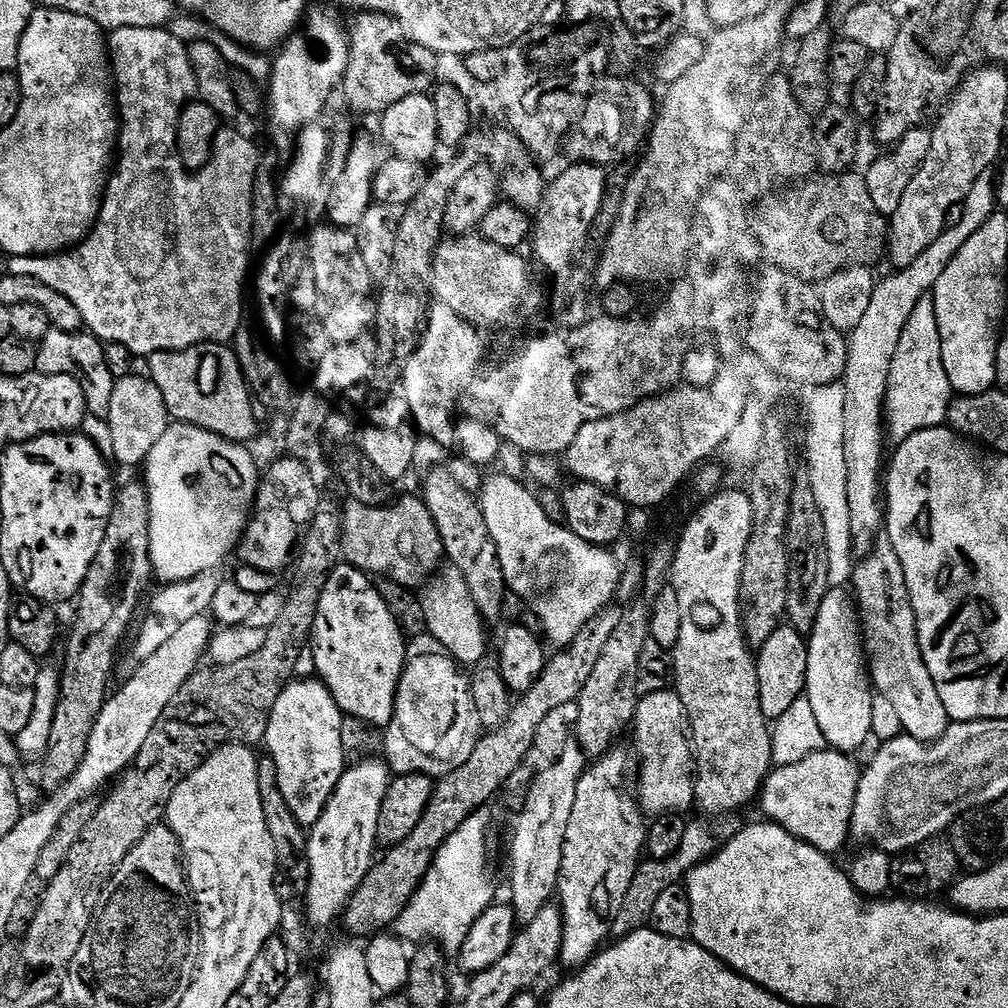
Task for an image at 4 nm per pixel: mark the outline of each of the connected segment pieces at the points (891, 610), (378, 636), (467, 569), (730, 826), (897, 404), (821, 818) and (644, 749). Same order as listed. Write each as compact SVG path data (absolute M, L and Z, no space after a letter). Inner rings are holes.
M877 539L867 549L864 561L852 569L851 591L860 610L860 627L866 649L866 663L872 687L886 697L898 714L903 735L913 736L923 744L937 740L950 723L946 706L938 698L936 680L929 661L920 649L914 606L908 601L908 587L901 553L888 540Z
M337 563L316 602L310 655L315 675L345 717L363 720L377 730L383 729L383 724L391 725L396 687L406 659L404 640L393 609L376 593L373 581L351 564Z
M437 466L423 475L425 478L420 497L439 532L445 559L460 572L482 619L491 624L501 616L507 593L507 585L497 558L497 548L486 528L484 512L477 497L473 493L471 495L447 468Z
M736 814L721 816L713 819L711 823L704 818L699 818L700 820L689 819L686 834L682 837L678 850L674 850L674 854L670 854L670 858L665 860L648 858L636 869L634 882L630 882L630 890L626 890L626 898L622 898L622 906L612 918L611 935L616 938L629 936L630 933L645 927L651 918L651 911L654 910L654 902L657 902L658 898L661 897L661 893L664 893L670 886L680 884L692 869L704 863L709 856L719 852L732 837L737 836L742 827L740 818Z
M931 295L919 300L914 306L914 314L910 314L910 322L906 322L906 330L902 330L902 342L898 342L898 351L894 353L894 362L890 366L890 382L886 401L886 432L893 441L899 442L910 438L910 434L918 434L918 430L941 427L948 418L948 405L952 403L954 393L950 386L950 378L946 378L946 366L942 366L942 342L938 334L938 318L936 306Z
M823 750L812 752L801 761L794 762L793 765L782 765L773 767L765 778L760 789L758 805L765 812L767 819L773 824L782 826L794 838L814 846L819 852L837 854L844 848L844 843L849 843L852 835L852 811L854 810L854 798L858 790L861 769L856 768L856 764L851 755L835 750Z
M669 690L639 697L635 728L636 752L640 755L640 777L634 780L634 796L640 805L640 811L652 818L663 812L687 813L687 808L691 809L696 799L696 781L688 715L682 706L680 695Z

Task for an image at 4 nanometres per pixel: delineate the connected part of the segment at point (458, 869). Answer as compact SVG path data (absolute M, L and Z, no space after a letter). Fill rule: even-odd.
M473 814L436 851L424 880L396 920L394 932L401 941L413 940L416 946L432 941L445 953L459 954L470 926L493 903L492 872L488 869L488 820L484 814Z

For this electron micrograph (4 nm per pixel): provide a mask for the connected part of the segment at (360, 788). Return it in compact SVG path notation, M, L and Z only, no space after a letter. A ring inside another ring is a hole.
M364 758L347 769L340 777L338 786L330 798L324 813L307 833L308 851L308 891L306 893L306 920L309 925L328 924L339 917L348 907L348 899L358 890L374 863L372 851L377 851L376 830L378 828L378 810L382 808L382 798L390 783L390 768L383 759Z

